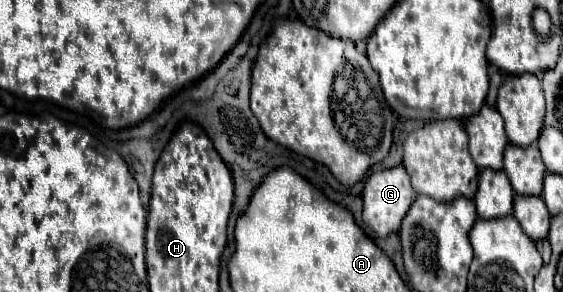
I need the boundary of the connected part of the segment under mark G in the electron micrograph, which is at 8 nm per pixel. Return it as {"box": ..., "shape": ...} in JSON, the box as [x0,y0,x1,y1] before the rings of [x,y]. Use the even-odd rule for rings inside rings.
{"box":[363,165,417,237],"shape":[[[399,165],[393,169],[383,169],[383,171],[375,171],[373,175],[369,175],[365,189],[363,189],[363,223],[367,227],[371,227],[375,231],[377,237],[387,237],[393,231],[399,231],[401,227],[401,219],[405,217],[405,213],[409,211],[411,203],[415,201],[417,193],[413,191],[407,171]]]}

